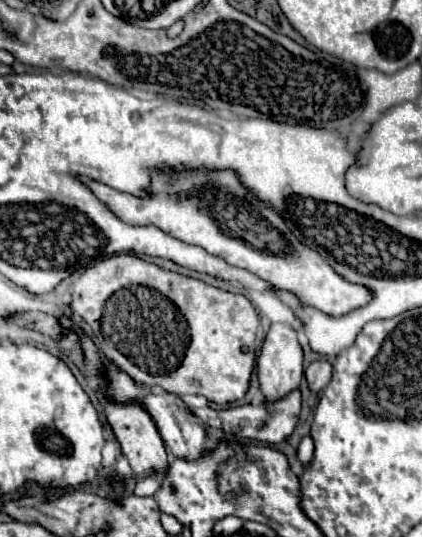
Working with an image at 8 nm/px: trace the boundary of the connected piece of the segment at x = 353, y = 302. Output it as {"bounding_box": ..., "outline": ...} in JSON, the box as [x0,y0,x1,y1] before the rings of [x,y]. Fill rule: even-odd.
{"bounding_box":[80,167,374,317],"outline":[[[206,167],[184,169],[184,171],[154,169],[150,175],[150,185],[148,185],[146,197],[122,193],[100,181],[94,181],[90,177],[80,177],[80,181],[104,205],[108,205],[108,209],[118,219],[122,219],[126,225],[132,225],[132,227],[154,225],[174,239],[180,239],[190,245],[198,245],[198,247],[206,249],[210,255],[224,259],[228,265],[240,267],[240,269],[246,269],[246,271],[258,275],[260,279],[270,283],[274,291],[288,291],[288,293],[296,295],[302,307],[314,307],[330,317],[342,317],[372,301],[372,295],[374,295],[372,289],[344,279],[342,275],[338,275],[334,271],[334,267],[326,259],[322,259],[322,255],[318,251],[314,251],[308,245],[304,245],[302,241],[298,241],[292,235],[286,221],[282,219],[282,215],[278,211],[274,211],[270,205],[266,205],[264,201],[260,201],[256,195],[252,195],[248,191],[248,187],[244,187],[244,183],[240,181],[238,173],[232,169],[206,169]]]}

